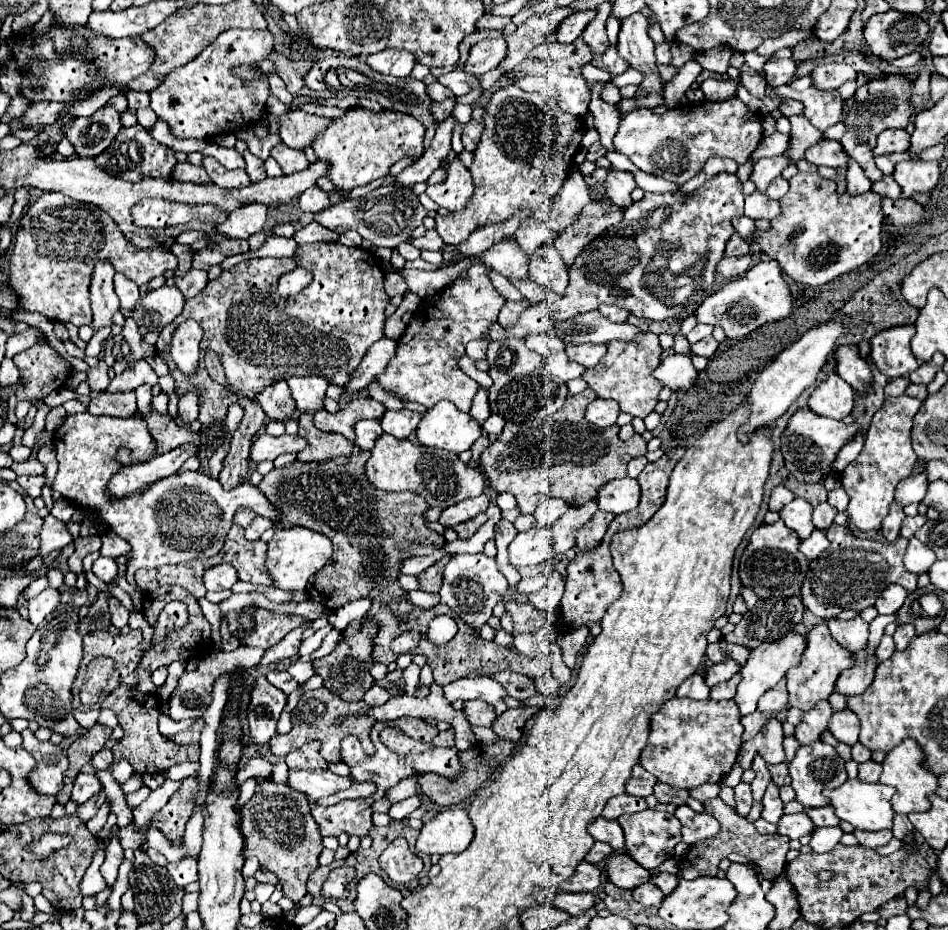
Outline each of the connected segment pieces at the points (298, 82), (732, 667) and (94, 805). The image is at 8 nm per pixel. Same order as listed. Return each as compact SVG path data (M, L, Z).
M276 50L268 56L268 60L272 60L278 76L286 82L286 88L290 90L292 96L300 94L304 86L304 74L308 74L308 70L316 64L316 60L288 60Z
M724 660L720 664L714 664L710 666L710 670L706 672L706 684L708 686L716 686L720 682L726 682L728 678L732 678L736 672L740 670L740 664L738 662L732 662L732 660Z
M100 792L100 794L92 796L88 802L84 802L84 804L80 804L80 806L78 806L78 810L76 810L78 818L86 824L92 816L96 816L98 808L100 808L104 802L106 802L106 794L104 794L104 792Z

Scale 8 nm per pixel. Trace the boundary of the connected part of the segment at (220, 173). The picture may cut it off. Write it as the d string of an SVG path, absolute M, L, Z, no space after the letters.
M204 156L202 166L208 172L210 180L216 186L220 186L220 188L242 188L242 186L248 186L250 184L250 178L248 178L248 174L242 168L238 168L238 170L226 170L212 156Z

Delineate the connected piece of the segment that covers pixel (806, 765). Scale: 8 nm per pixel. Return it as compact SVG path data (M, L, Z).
M812 742L812 746L800 746L796 750L796 756L788 762L790 776L792 776L792 788L796 790L796 800L804 808L818 808L826 806L830 800L822 796L824 788L838 788L842 782L846 782L846 768L844 760L836 754L836 750L830 744L824 742Z

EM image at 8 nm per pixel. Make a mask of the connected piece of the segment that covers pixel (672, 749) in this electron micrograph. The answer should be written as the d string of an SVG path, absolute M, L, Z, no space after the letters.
M672 698L664 704L664 708L652 716L648 744L640 754L640 766L654 774L660 782L666 782L674 788L692 790L706 782L720 782L734 766L738 750L742 746L744 726L740 724L740 712L734 700L690 700L690 698Z

